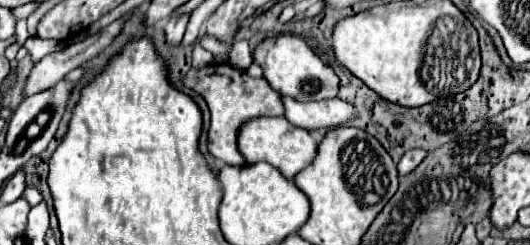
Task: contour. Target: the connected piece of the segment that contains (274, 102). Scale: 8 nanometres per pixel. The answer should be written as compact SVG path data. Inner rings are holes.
M208 65L204 69L190 69L182 83L188 89L194 89L198 95L204 97L210 109L210 129L208 129L208 151L212 157L224 161L226 165L242 165L246 163L238 151L236 135L244 121L262 115L282 115L282 99L280 95L268 85L266 79L254 79L242 69L234 69L230 65Z

